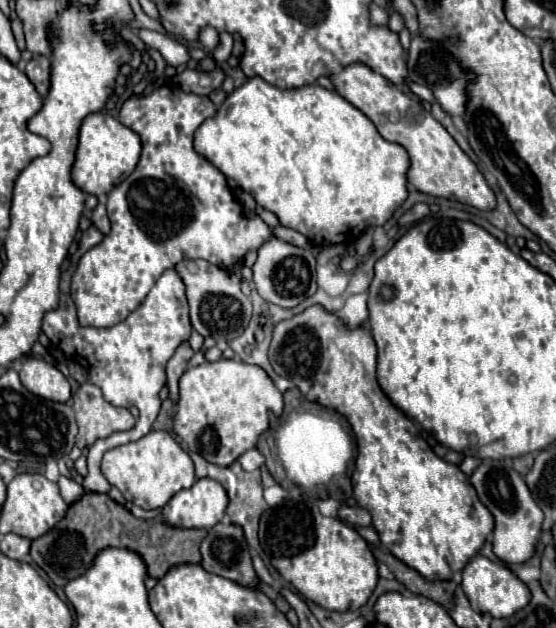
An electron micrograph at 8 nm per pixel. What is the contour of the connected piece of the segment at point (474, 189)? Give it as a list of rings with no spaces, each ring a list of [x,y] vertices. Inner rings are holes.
[[[350,64],[342,68],[338,74],[332,76],[332,82],[342,98],[346,98],[374,122],[382,138],[406,148],[410,156],[408,182],[418,192],[448,200],[452,200],[454,196],[454,200],[470,204],[478,210],[496,208],[496,194],[478,170],[478,166],[460,150],[456,140],[448,134],[448,130],[434,116],[430,116],[430,112],[426,112],[418,100],[408,98],[392,82],[372,72],[364,64]]]

